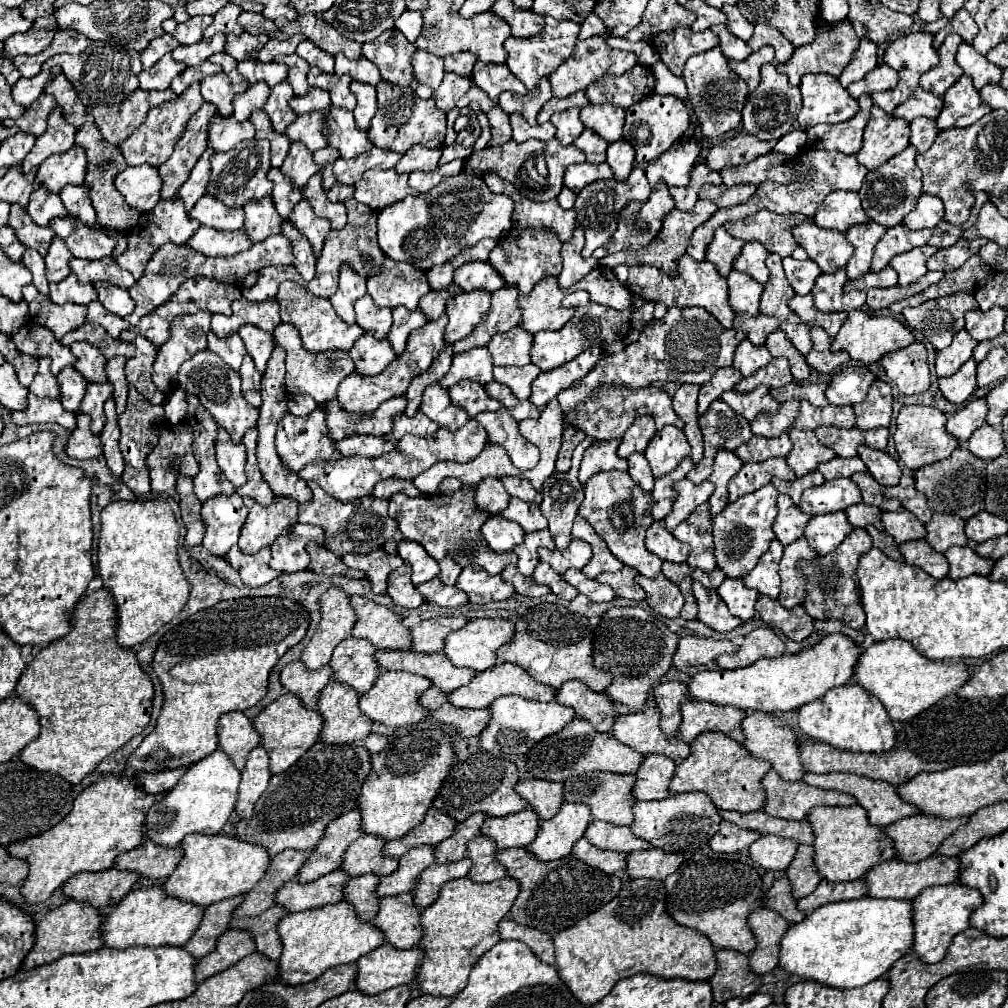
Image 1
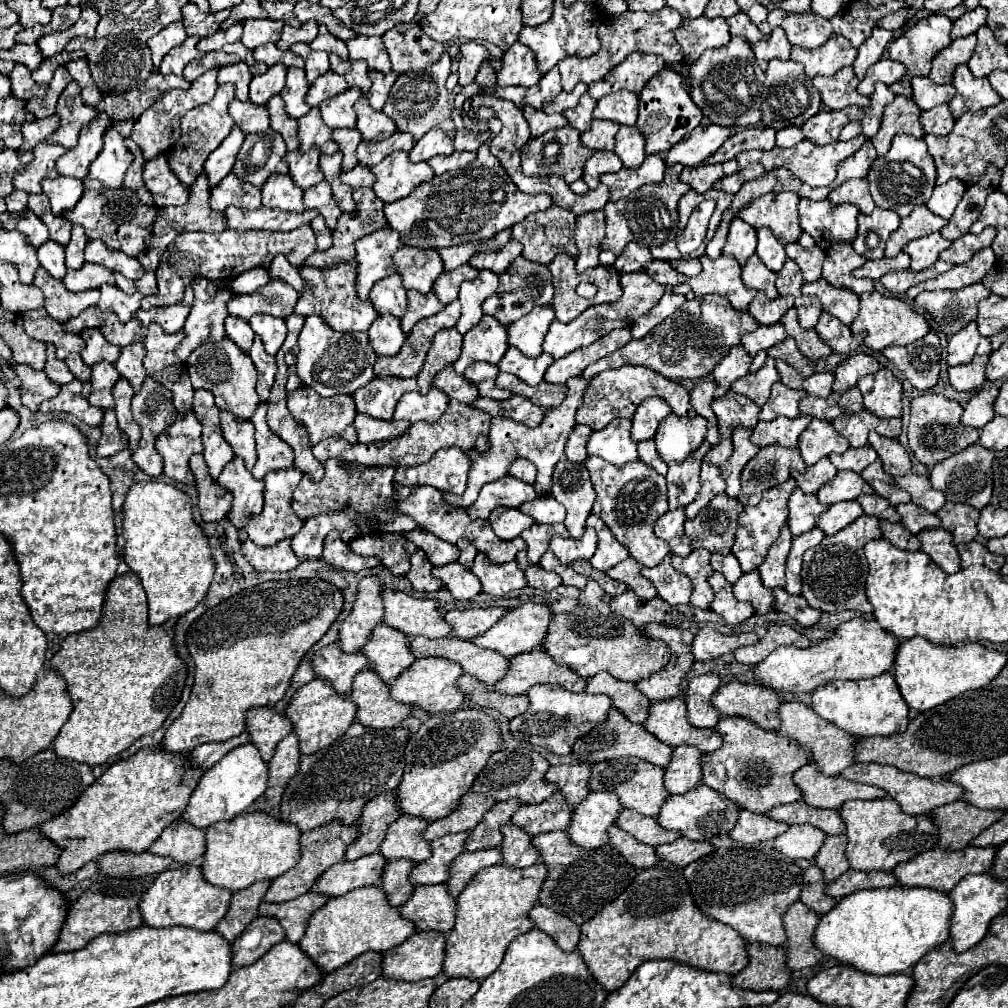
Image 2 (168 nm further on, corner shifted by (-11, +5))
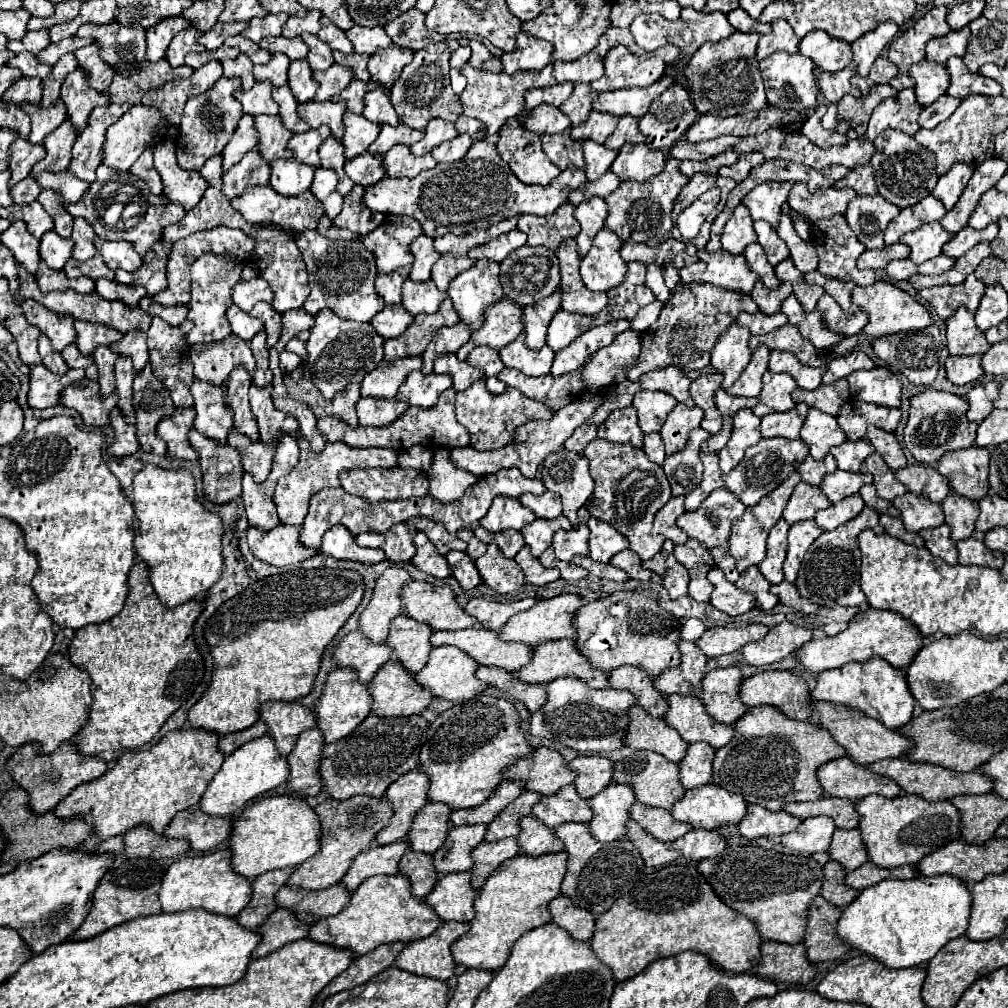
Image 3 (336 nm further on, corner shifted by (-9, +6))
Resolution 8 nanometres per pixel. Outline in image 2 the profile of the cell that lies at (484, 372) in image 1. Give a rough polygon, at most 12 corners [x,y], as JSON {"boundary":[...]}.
{"boundary":[[484,315],[454,363],[456,373],[476,361],[496,365],[508,349],[506,325]]}

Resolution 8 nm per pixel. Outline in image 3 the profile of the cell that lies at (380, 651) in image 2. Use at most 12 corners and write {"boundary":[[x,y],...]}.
{"boundary":[[408,616],[392,620],[386,646],[412,674],[428,660],[432,630]]}

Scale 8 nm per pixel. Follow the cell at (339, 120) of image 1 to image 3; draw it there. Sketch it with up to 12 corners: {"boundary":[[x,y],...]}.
{"boundary":[[376,88],[364,96],[364,112],[374,124],[398,124],[388,94]]}

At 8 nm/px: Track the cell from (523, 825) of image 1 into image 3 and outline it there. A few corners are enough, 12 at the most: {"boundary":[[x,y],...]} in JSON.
{"boundary":[[574,784],[542,796],[532,814],[548,828],[588,822],[588,800]]}

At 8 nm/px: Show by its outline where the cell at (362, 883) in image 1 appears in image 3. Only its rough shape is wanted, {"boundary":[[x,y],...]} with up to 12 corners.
{"boundary":[[406,852],[398,872],[410,880],[416,898],[436,882],[432,854]]}

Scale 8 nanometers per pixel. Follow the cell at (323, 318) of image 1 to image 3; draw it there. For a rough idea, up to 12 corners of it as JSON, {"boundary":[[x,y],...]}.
{"boundary":[[298,234],[312,290],[308,314],[330,308],[370,322],[384,308],[374,256],[360,240]]}

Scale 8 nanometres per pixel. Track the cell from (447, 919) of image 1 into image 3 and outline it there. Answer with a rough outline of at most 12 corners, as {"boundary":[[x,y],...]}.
{"boundary":[[566,852],[514,856],[476,892],[462,968],[500,970],[550,922]]}

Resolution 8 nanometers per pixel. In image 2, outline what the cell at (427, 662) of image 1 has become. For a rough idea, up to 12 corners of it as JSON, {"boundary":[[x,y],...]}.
{"boundary":[[414,637],[416,657],[446,657],[492,687],[510,659],[470,639]]}

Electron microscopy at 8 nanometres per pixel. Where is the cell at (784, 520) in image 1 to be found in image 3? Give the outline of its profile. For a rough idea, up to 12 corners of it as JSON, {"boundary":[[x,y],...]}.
{"boundary":[[806,482],[794,488],[784,508],[790,526],[812,520],[830,502]]}

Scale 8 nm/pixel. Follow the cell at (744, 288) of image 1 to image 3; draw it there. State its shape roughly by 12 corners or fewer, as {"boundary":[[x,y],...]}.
{"boundary":[[758,242],[746,248],[748,268],[766,288],[780,286]]}

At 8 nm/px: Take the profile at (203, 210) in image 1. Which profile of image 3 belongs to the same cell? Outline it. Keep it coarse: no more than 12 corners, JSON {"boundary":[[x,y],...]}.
{"boundary":[[252,148],[222,176],[222,194],[232,200],[248,186],[266,186],[270,166]]}

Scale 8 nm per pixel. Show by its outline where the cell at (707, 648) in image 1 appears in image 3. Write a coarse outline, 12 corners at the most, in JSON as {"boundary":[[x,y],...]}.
{"boundary":[[764,624],[714,626],[696,646],[708,658],[764,638]]}

